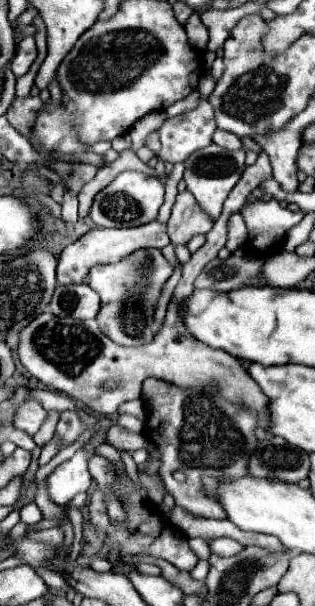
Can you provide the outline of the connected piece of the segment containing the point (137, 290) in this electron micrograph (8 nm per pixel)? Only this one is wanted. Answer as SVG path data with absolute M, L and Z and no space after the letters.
M142 248L132 252L130 256L124 256L122 260L114 264L98 264L90 270L90 288L100 294L102 306L96 316L100 330L114 340L120 346L142 346L148 344L154 338L154 312L156 312L156 302L162 294L164 282L172 276L172 264L164 258L164 254L158 248Z

